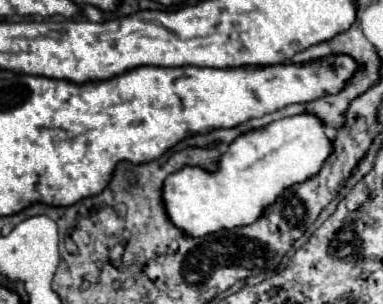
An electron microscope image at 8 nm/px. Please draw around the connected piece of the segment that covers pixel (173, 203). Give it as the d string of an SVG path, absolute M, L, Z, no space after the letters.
M302 112L296 116L284 116L274 122L268 122L260 128L240 134L234 138L228 148L218 158L218 168L208 172L200 166L184 166L182 170L170 174L162 186L162 202L166 208L168 220L188 236L206 236L224 228L238 228L248 226L264 216L264 212L274 204L274 200L294 184L302 184L316 176L328 156L332 154L332 140L326 136L324 122L312 114Z

